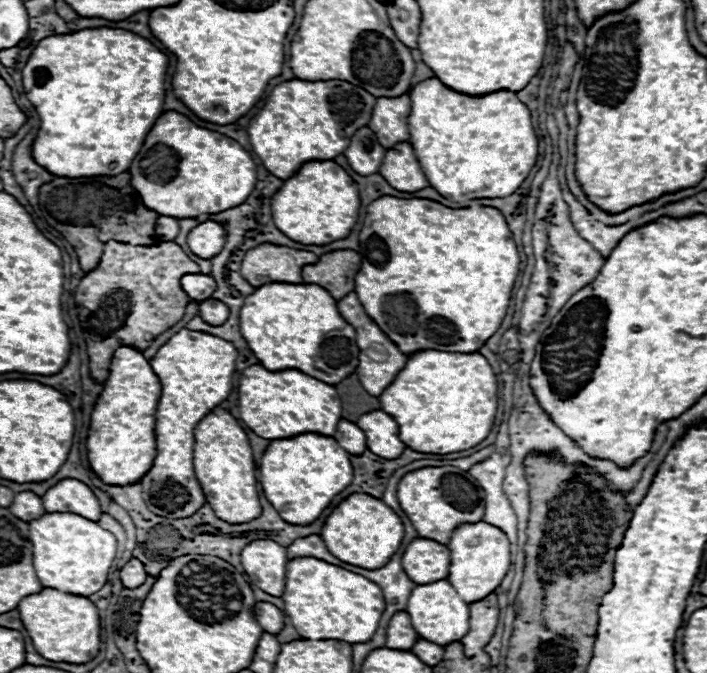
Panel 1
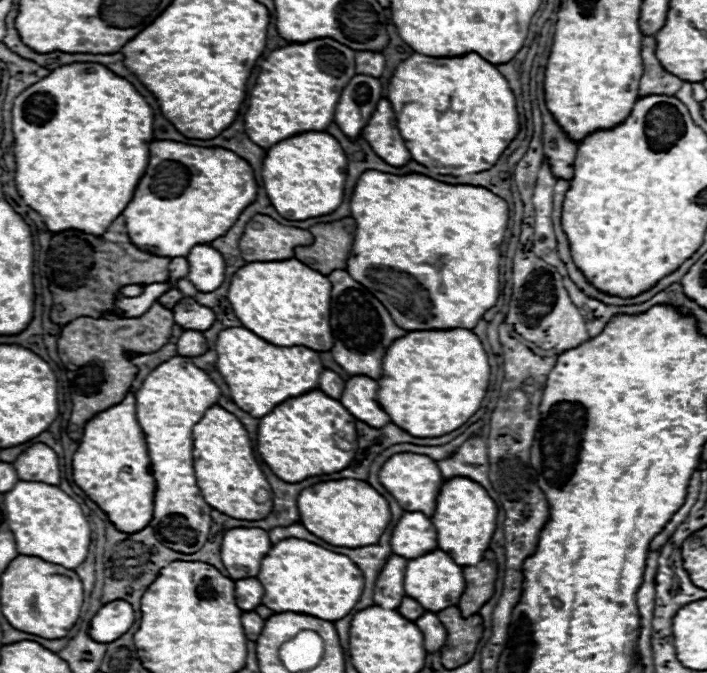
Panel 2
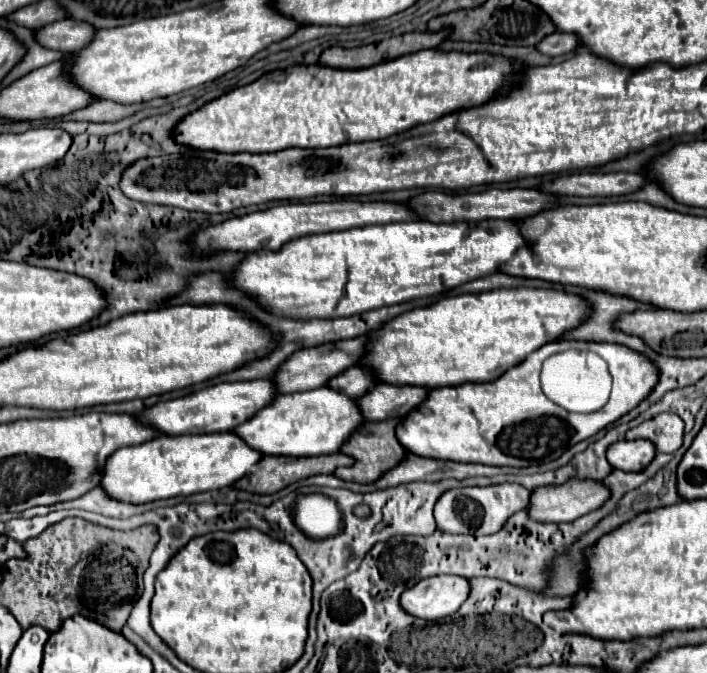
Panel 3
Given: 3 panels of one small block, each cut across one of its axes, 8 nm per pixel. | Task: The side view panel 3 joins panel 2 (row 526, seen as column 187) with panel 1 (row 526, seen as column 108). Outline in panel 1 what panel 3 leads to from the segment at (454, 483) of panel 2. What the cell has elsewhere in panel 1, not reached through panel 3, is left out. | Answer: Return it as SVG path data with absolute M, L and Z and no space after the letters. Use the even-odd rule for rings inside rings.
M488 522L460 524L460 528L454 528L452 532L452 540L448 548L450 548L448 580L466 604L472 604L492 594L510 568L510 542L500 528Z

